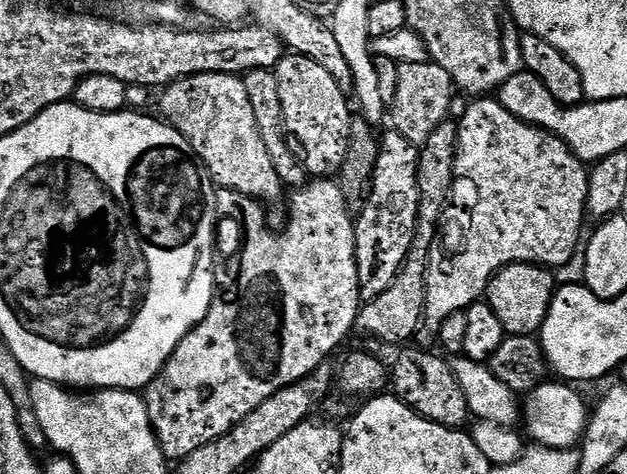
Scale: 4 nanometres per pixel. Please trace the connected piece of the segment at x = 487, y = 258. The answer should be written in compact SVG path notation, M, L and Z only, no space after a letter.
M478 97L470 101L467 113L458 128L458 160L454 174L459 180L467 179L474 186L478 200L470 215L470 228L466 231L466 244L443 263L435 262L426 273L427 328L440 329L448 317L460 315L485 296L486 286L501 267L509 263L536 263L547 269L564 266L580 239L580 231L587 222L588 197L587 164L576 158L572 149L560 137L531 123L520 121L494 97Z

